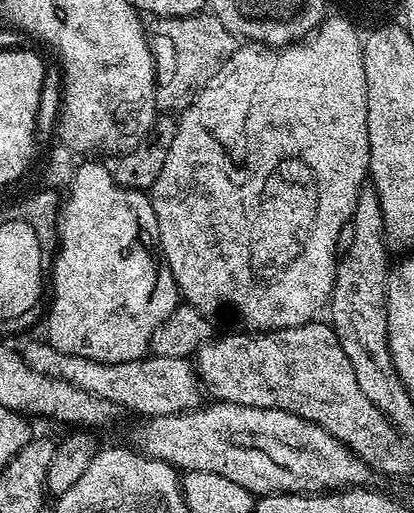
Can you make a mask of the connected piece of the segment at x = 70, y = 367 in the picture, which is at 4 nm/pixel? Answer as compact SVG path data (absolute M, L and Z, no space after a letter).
M49 341L28 344L24 358L29 367L40 373L68 381L96 397L118 404L119 408L126 410L127 407L141 417L178 415L182 411L195 410L203 402L204 388L190 359L151 354L136 361L101 363L88 357L60 353L60 349L53 347Z

